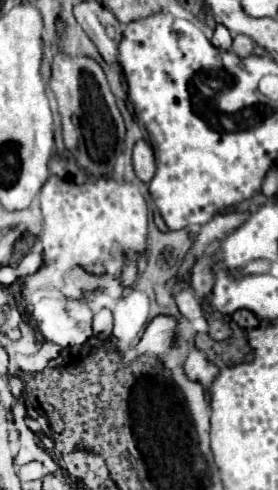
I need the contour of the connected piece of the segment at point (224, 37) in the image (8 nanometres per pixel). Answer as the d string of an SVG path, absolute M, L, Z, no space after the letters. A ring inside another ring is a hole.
M218 24L218 26L216 26L214 36L212 36L212 44L214 44L216 48L230 50L230 46L232 46L232 34L228 32L228 28L226 28L226 26L222 26L222 24Z

